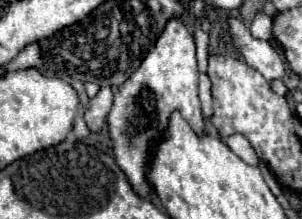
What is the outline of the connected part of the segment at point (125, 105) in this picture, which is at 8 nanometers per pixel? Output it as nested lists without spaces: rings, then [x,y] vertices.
[[[176,17],[168,21],[156,45],[144,57],[142,65],[130,75],[130,79],[124,85],[120,85],[120,91],[114,95],[114,105],[108,115],[110,143],[116,163],[128,175],[134,191],[142,197],[150,195],[150,185],[144,177],[146,163],[150,159],[150,145],[166,129],[168,115],[172,111],[180,111],[198,135],[204,133],[204,117],[198,101],[196,45],[192,33],[186,29],[182,19]]]

